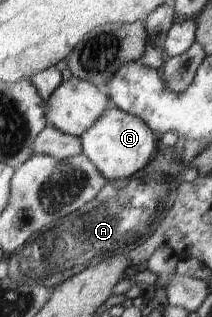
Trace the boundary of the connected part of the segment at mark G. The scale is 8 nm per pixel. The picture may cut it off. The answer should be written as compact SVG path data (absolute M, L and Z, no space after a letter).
M113 104L79 138L82 142L82 154L108 182L127 178L141 170L155 156L160 146L157 134L145 122L119 110Z

